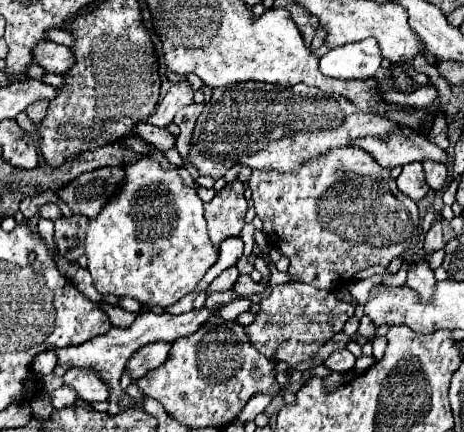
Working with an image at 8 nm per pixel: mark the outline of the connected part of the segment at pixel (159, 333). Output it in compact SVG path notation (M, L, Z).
M233 289L231 291L225 291L225 293L211 293L207 299L205 299L205 307L203 309L193 309L189 313L181 313L181 315L169 315L169 313L163 313L163 315L155 315L155 313L141 313L137 315L137 319L133 321L131 327L127 329L119 329L119 327L113 327L107 335L99 337L99 339L91 339L83 345L77 345L77 347L65 347L65 349L57 349L57 363L59 365L71 365L71 367L85 367L89 371L93 371L99 379L103 379L105 385L109 385L109 391L111 391L111 397L109 397L109 409L107 413L119 413L123 411L125 407L133 407L133 401L131 397L127 397L125 391L121 391L119 387L119 377L121 377L121 371L127 363L127 359L143 345L151 343L151 341L169 341L171 339L177 339L177 337L183 337L183 335L191 335L195 333L195 329L199 329L199 325L203 325L211 315L213 311L219 307L219 305L227 305L235 299L241 299L243 295L235 293Z

